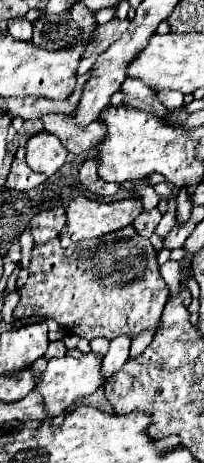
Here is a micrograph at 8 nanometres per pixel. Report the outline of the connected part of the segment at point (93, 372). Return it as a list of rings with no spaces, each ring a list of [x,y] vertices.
[[[84,354],[80,358],[52,358],[48,360],[46,370],[40,374],[34,392],[38,392],[44,400],[44,410],[54,418],[58,414],[62,414],[68,406],[80,402],[82,398],[90,396],[92,392],[96,392],[102,386],[102,378],[100,378],[100,364],[102,358],[96,354]]]

